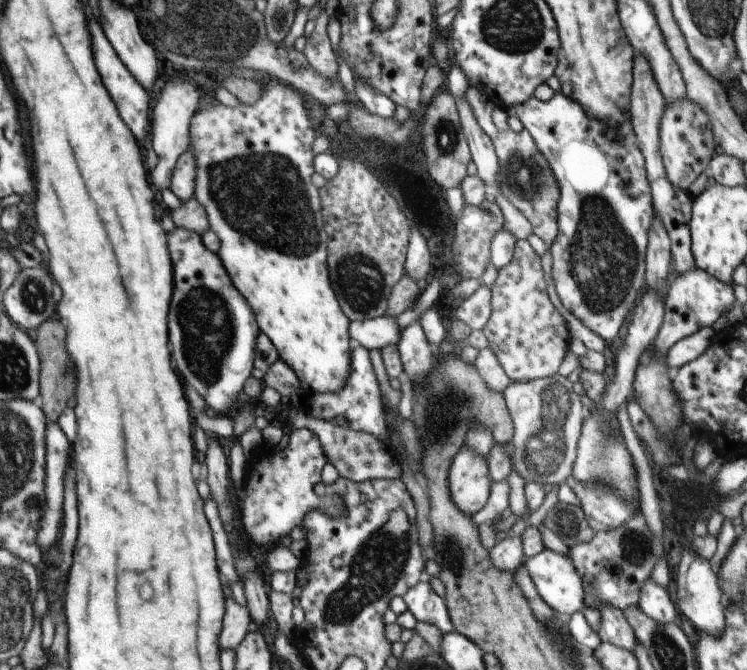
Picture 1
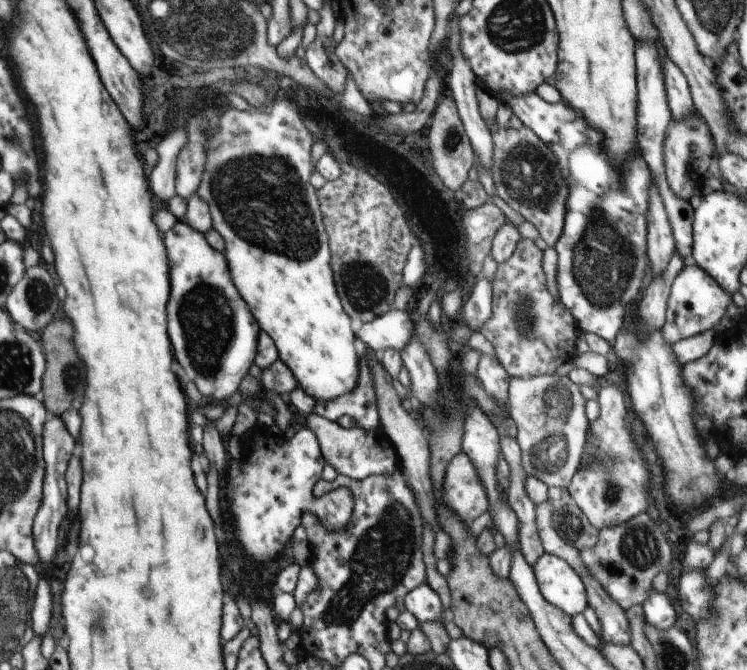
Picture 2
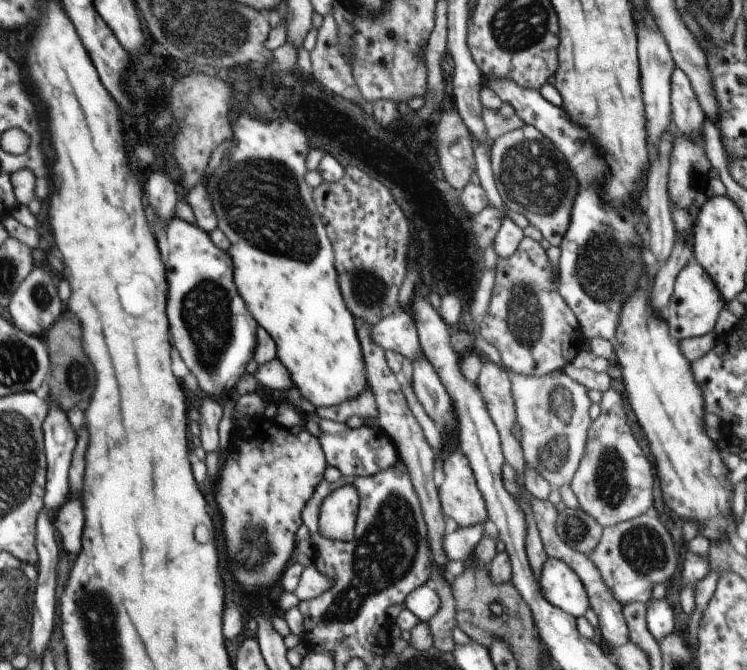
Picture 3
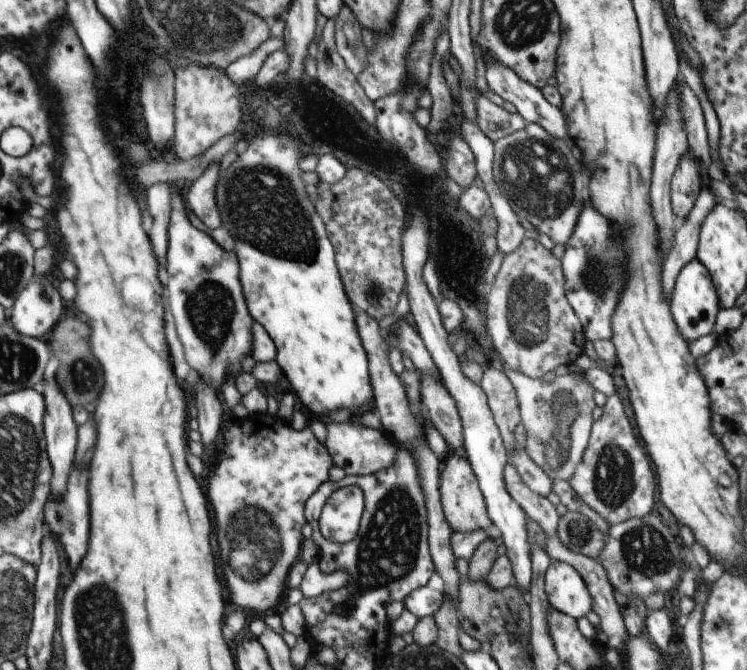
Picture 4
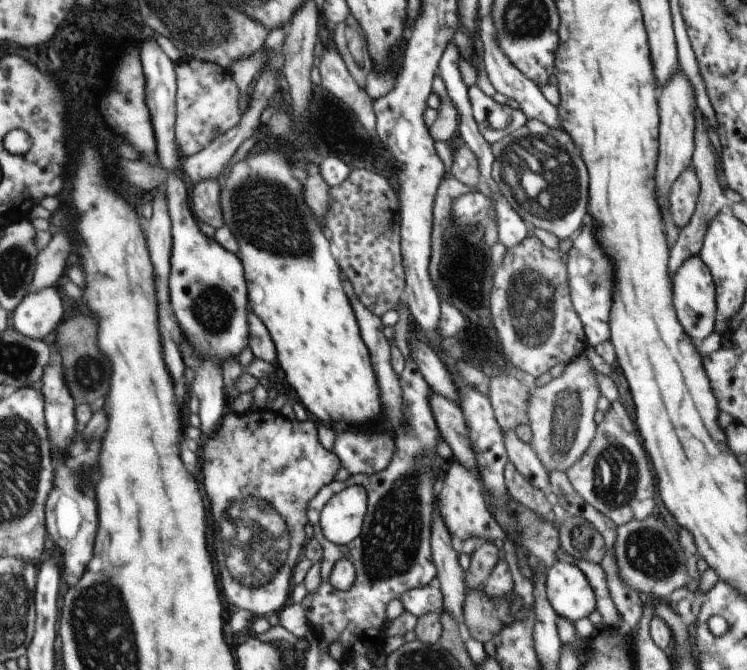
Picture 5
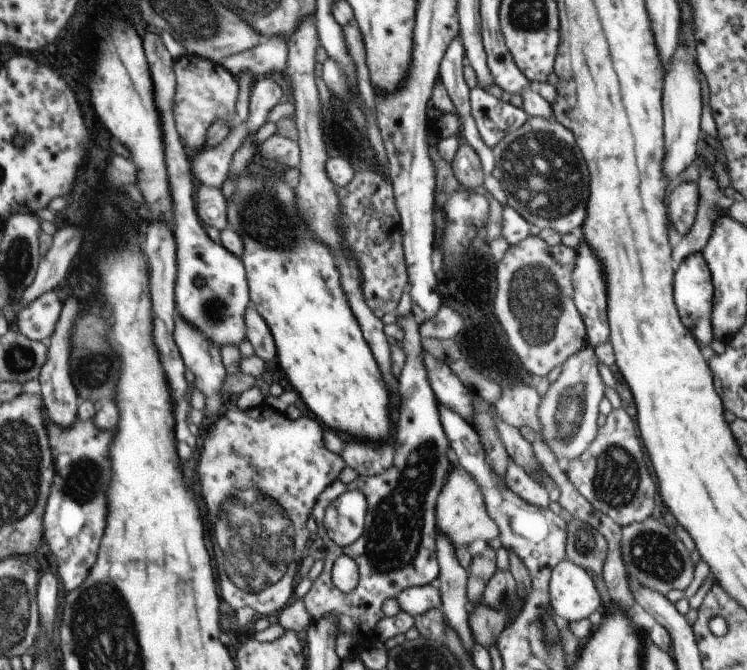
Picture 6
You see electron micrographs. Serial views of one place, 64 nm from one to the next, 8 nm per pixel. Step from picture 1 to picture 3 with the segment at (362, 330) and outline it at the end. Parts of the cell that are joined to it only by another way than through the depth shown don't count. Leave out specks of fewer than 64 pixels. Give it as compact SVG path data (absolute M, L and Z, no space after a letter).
M402 308L380 320L378 324L373 324L370 338L374 338L374 344L378 342L380 348L399 352L410 360L424 356L414 319Z

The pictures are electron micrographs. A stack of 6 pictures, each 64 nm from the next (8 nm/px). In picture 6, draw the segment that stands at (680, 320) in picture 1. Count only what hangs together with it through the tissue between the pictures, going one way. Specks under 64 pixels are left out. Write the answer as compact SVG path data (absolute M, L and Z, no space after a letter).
M700 252L690 254L688 258L684 258L680 268L676 270L676 276L674 276L674 302L676 308L678 308L682 324L694 334L698 346L703 350L707 359L715 355L714 350L710 348L713 339L712 324L710 324L710 314L712 314L712 306L714 306L712 298L714 298L714 285L706 260Z

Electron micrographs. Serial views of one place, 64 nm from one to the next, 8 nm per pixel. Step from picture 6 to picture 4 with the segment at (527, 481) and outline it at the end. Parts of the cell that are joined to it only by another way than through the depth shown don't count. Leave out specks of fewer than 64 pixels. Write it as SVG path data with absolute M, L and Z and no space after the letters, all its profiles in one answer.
M508 462L504 467L503 476L510 496L520 505L520 508L524 510L528 519L533 524L538 524L538 526L542 528L542 532L544 532L544 537L546 538L545 551L548 553L551 560L570 564L570 566L573 566L576 570L578 570L578 574L580 574L580 576L582 576L582 580L586 582L590 596L592 596L592 609L596 612L596 614L598 614L598 618L600 618L599 625L604 631L604 634L608 637L610 636L610 638L612 638L612 636L618 636L618 638L620 638L620 642L624 643L629 634L626 630L626 625L624 624L624 617L620 614L618 603L614 598L613 586L610 584L606 570L602 568L602 564L593 558L572 552L567 546L564 546L564 544L560 542L557 531L559 515L556 512L556 507L552 505L550 500L546 497L540 496L540 494L538 494L538 492L534 492L534 490L530 490L530 488L524 484L524 481L520 478L516 468L512 466L512 463Z

